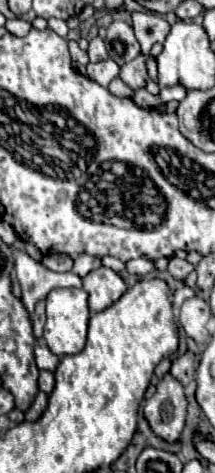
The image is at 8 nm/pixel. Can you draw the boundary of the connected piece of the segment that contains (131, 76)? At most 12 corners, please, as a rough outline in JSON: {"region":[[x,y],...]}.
{"region":[[136,59],[120,67],[120,79],[130,89],[146,87],[146,59]]}

